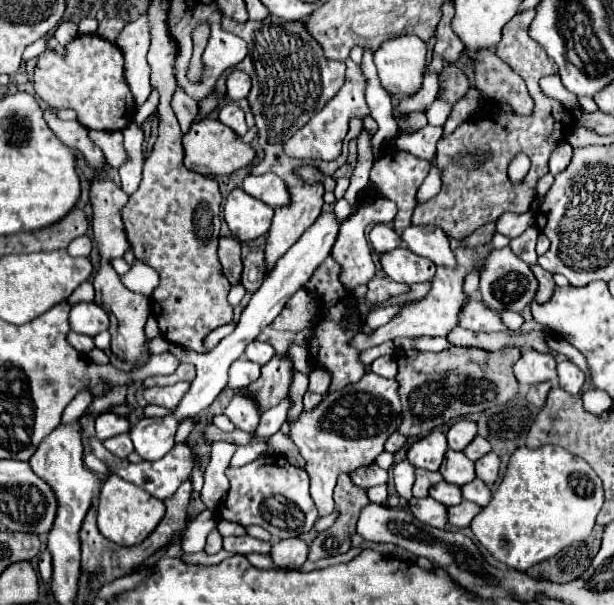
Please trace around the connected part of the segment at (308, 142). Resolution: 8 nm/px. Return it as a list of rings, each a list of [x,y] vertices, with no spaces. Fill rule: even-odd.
[[[352,59],[346,61],[346,83],[340,89],[340,93],[330,99],[330,103],[324,105],[322,111],[318,111],[302,129],[298,129],[286,143],[284,143],[284,151],[286,155],[298,157],[298,159],[322,159],[322,161],[334,161],[340,155],[340,149],[330,149],[336,145],[342,145],[344,137],[346,137],[346,129],[348,129],[348,121],[352,117],[366,117],[368,105],[364,99],[364,89],[366,89],[366,81],[364,75],[360,71],[360,65],[356,65]]]

